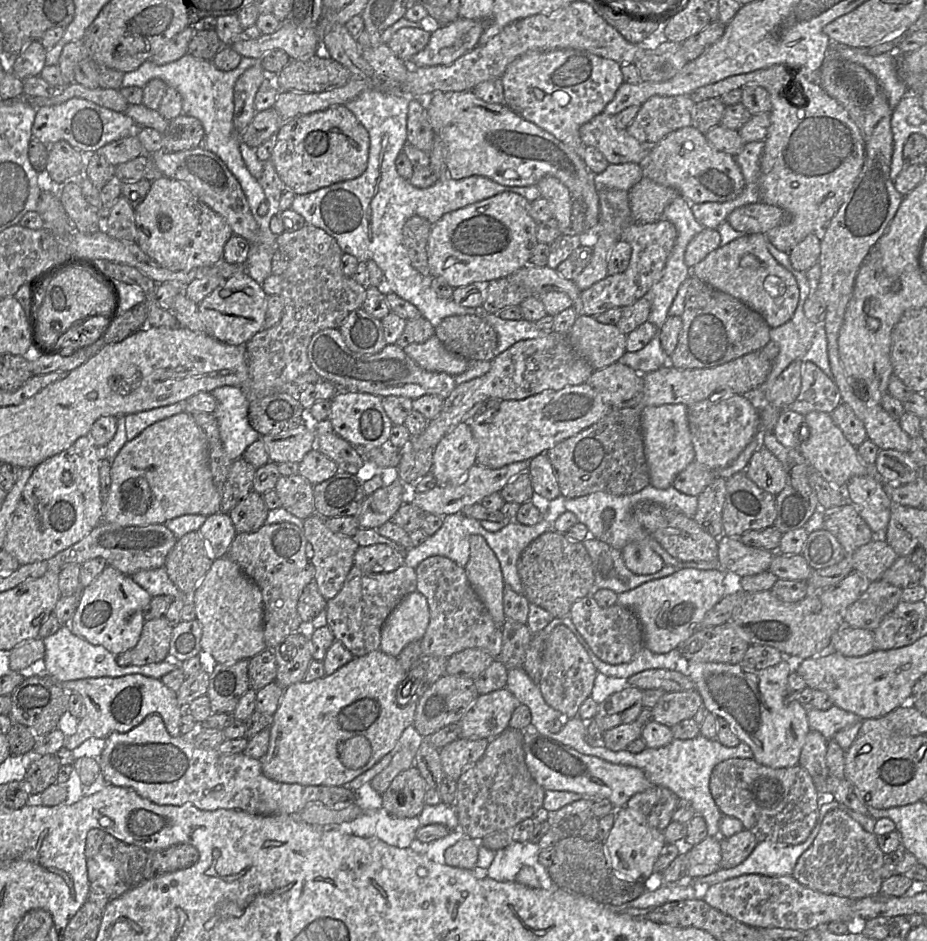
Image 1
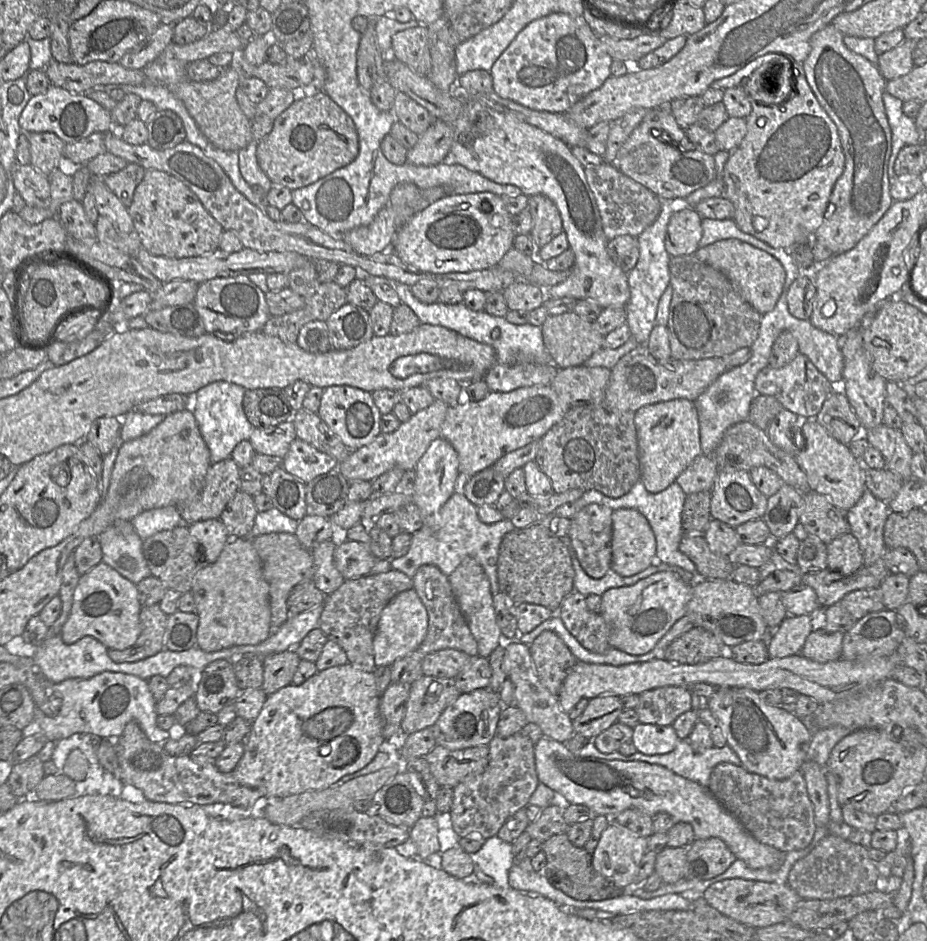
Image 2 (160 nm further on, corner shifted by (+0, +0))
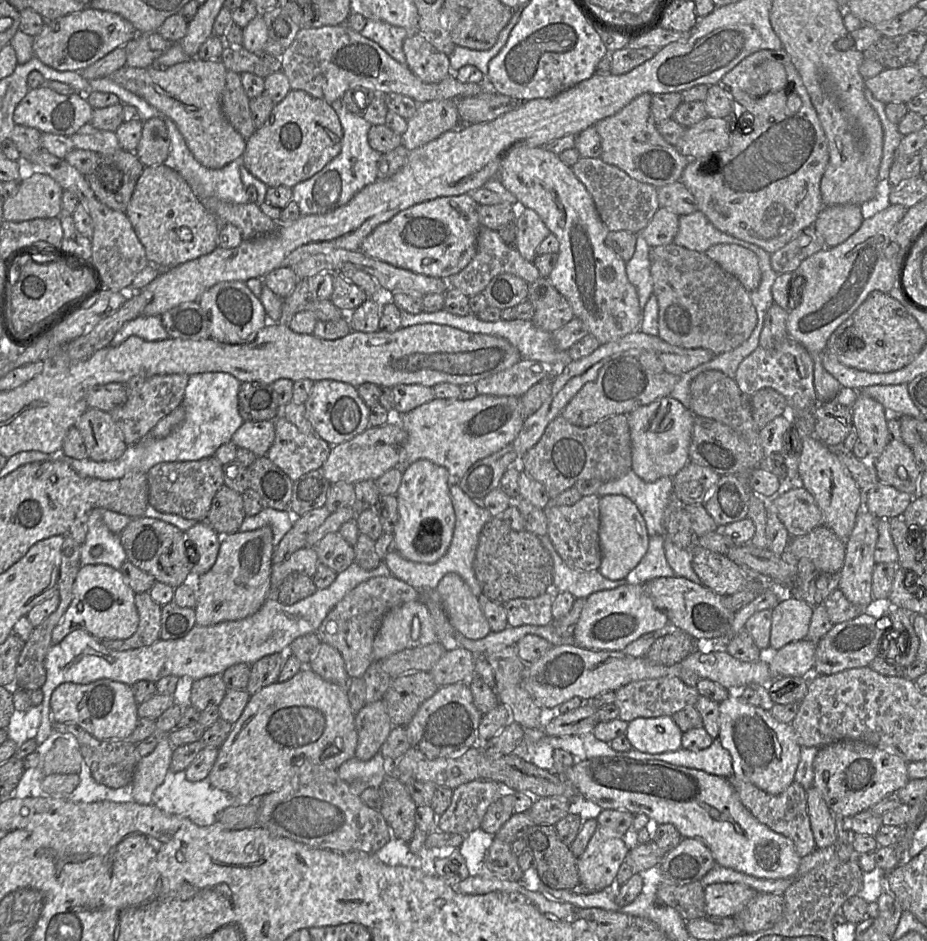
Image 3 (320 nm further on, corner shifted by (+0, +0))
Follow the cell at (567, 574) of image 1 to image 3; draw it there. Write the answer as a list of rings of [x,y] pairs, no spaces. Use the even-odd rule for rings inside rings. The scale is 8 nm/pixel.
[[[493,517],[480,532],[473,570],[482,594],[505,604],[517,598],[536,598],[550,591],[554,562],[537,535],[526,530],[515,531],[501,518]]]

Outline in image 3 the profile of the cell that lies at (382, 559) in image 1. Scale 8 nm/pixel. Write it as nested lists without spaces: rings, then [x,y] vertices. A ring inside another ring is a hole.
[[[338,532],[327,534],[314,548],[319,562],[331,568],[337,574],[354,563],[353,546],[347,543]]]

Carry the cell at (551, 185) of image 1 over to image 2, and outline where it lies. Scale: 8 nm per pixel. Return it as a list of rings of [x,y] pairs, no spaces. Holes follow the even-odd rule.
[[[544,195],[529,197],[528,208],[533,220],[530,236],[539,249],[563,231],[562,219],[556,205]]]

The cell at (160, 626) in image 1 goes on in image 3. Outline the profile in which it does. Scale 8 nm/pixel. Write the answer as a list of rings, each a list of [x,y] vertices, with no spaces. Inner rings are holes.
[[[149,592],[136,593],[135,605],[139,614],[139,624],[135,633],[122,640],[101,640],[111,650],[127,651],[148,646],[160,639],[161,608]]]

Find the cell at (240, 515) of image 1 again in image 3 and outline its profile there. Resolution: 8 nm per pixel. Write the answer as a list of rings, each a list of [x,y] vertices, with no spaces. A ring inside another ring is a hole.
[[[224,484],[213,498],[206,522],[222,536],[239,531],[245,518],[242,494]]]

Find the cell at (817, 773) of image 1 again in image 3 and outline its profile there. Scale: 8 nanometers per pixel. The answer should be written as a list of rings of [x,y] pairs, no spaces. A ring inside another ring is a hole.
[[[815,787],[807,791],[807,808],[817,848],[826,848],[837,840],[834,814]]]

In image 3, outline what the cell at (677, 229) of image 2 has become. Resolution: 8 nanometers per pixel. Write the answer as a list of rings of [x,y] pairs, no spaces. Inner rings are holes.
[[[659,208],[648,225],[639,233],[650,247],[673,243],[679,227],[679,216],[666,208]]]

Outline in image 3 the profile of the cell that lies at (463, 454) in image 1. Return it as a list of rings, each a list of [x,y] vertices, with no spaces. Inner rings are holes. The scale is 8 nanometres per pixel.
[[[420,459],[403,468],[402,480],[396,493],[398,521],[392,534],[395,551],[405,559],[432,564],[447,552],[455,526],[449,488],[448,471],[429,460]]]

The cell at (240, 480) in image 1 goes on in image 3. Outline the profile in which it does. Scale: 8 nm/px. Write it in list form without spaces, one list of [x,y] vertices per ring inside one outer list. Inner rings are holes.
[[[213,456],[197,461],[163,462],[147,473],[149,506],[185,519],[206,521],[213,498],[224,485],[223,465]]]

